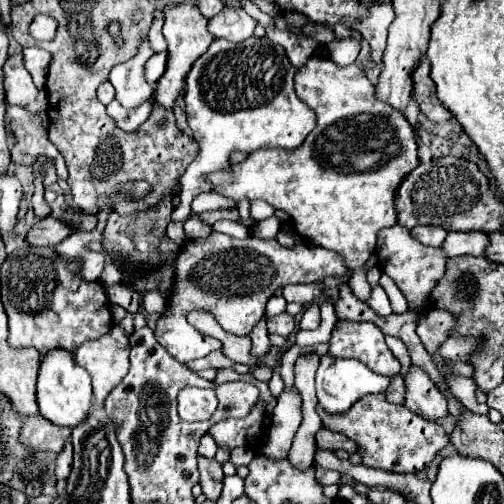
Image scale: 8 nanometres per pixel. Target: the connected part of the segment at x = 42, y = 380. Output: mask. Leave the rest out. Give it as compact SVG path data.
M56 349L44 355L36 385L36 399L40 407L40 415L48 419L50 423L56 423L58 427L78 427L88 417L88 411L92 407L92 385L88 373L76 365L72 355L68 351Z

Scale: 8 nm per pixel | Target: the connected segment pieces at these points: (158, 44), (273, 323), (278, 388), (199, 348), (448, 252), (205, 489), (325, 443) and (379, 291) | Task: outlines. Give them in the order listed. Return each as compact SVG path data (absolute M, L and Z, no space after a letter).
M156 11L154 14L154 23L152 23L152 27L150 27L150 31L148 33L151 48L155 51L155 53L167 50L167 44L162 33L163 24L164 19L162 13Z
M280 313L280 315L272 317L272 319L268 319L268 331L270 331L270 333L288 337L294 329L296 329L296 319L290 317L288 313Z
M280 363L276 365L274 375L272 375L272 379L270 379L270 391L272 391L274 397L278 397L278 395L284 391L284 381L282 381L282 377L280 377Z
M212 231L208 239L188 239L176 253L174 261L174 283L164 311L156 321L154 335L156 341L178 361L192 361L222 349L220 341L192 331L186 321L186 315L192 309L212 313L230 333L248 335L262 319L266 301L278 289L290 283L314 283L328 275L346 273L344 261L322 247L296 243L292 249L286 249L276 239L248 237L246 241L240 241L218 231Z
M480 231L448 233L448 237L442 243L442 251L448 259L458 255L482 255L486 245L488 245L488 235Z
M198 457L198 471L200 471L200 485L202 493L210 499L216 501L220 497L220 491L224 487L224 473L222 467L216 459L204 459Z
M322 427L322 429L316 433L316 445L322 447L322 449L330 449L330 451L344 449L344 451L348 451L350 455L352 455L352 453L358 453L356 441L352 441L352 439L348 439L346 435L340 435L340 433L336 433L336 431L328 431L326 427Z
M374 285L372 287L372 295L368 299L368 305L378 313L378 315L390 315L392 309L390 309L390 303L388 303L388 297L384 293L384 289L380 285Z

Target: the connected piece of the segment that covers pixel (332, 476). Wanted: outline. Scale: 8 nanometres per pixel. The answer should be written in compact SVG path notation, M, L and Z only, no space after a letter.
M314 465L314 471L316 471L316 479L318 479L320 485L332 485L332 483L340 481L340 473L338 471L328 471L328 469L318 467L318 465Z

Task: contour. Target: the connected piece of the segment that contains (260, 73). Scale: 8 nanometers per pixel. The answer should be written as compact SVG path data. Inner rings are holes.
M250 37L246 43L216 39L192 65L192 71L186 77L184 101L188 125L200 145L200 153L180 179L180 203L172 213L172 221L188 219L192 199L202 191L210 191L210 183L204 179L204 175L218 169L228 169L228 155L232 151L250 153L264 147L296 149L316 127L314 113L298 99L294 91L294 67L288 61L286 51L268 37Z

